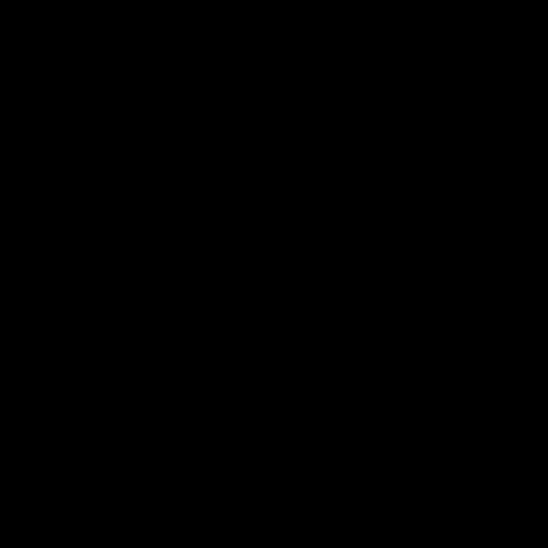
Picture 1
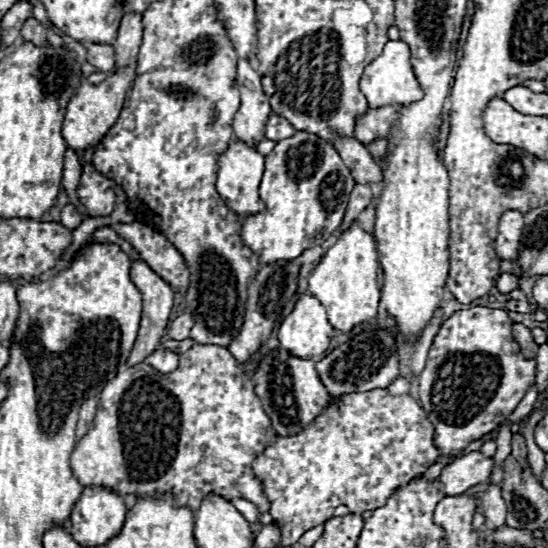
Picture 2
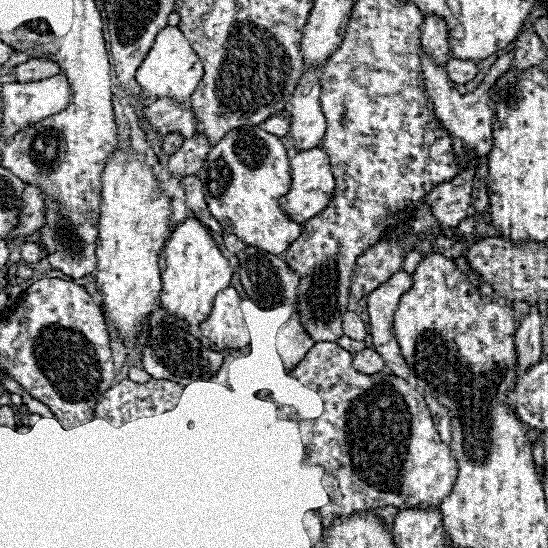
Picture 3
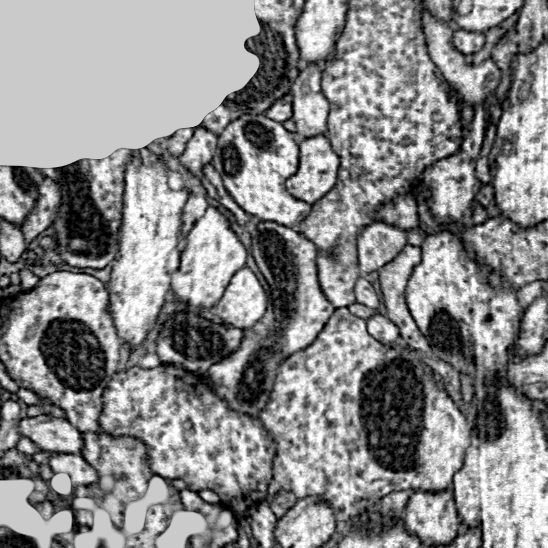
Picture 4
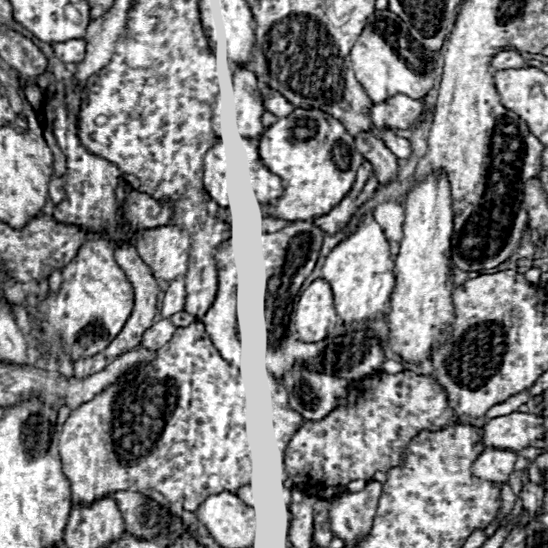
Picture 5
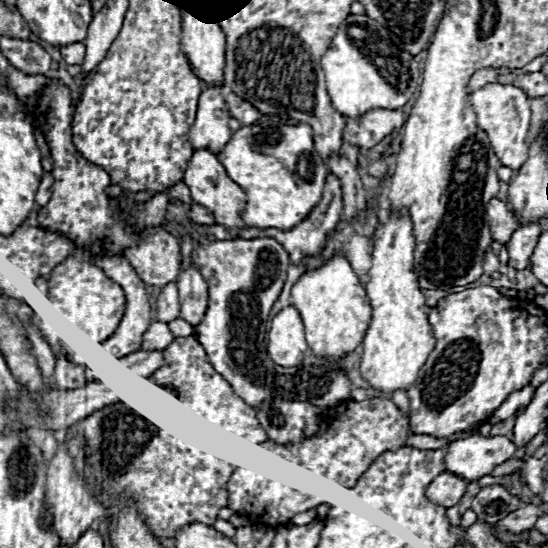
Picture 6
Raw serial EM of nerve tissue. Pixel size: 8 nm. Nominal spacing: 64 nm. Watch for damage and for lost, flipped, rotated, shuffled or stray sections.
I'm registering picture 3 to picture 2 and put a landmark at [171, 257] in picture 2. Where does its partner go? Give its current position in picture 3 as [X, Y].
[372, 260]

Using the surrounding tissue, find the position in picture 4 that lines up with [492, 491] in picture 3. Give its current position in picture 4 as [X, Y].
[504, 456]

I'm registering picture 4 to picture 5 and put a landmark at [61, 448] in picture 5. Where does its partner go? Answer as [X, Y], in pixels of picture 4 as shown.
[466, 443]

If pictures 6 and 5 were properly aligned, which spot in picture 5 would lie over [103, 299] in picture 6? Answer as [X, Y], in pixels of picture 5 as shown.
[115, 297]

